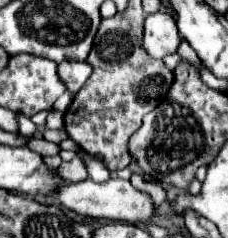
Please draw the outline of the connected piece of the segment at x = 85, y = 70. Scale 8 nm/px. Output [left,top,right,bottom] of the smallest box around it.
[57,61,91,95]

